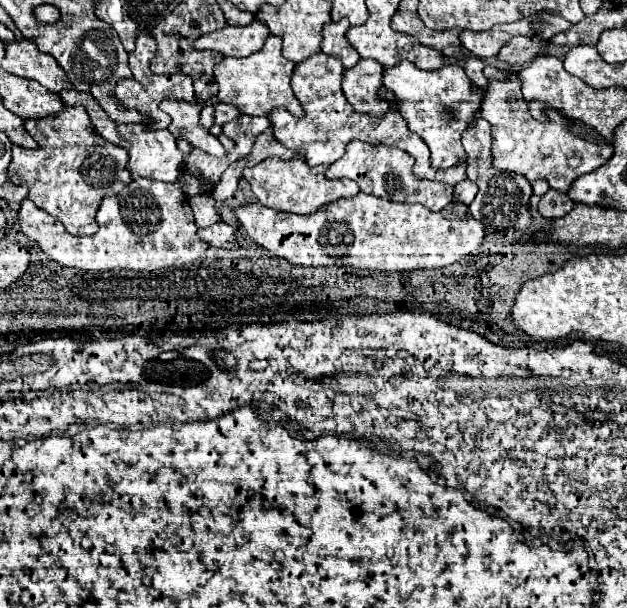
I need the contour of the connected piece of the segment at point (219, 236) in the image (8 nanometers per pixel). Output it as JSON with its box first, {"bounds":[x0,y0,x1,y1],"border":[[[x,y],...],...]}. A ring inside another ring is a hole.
{"bounds":[197,220,241,252],"border":[[[223,220],[215,222],[215,224],[209,226],[209,228],[197,228],[197,234],[199,234],[199,238],[201,238],[203,242],[207,242],[209,246],[223,248],[223,250],[227,250],[227,252],[237,252],[237,250],[241,248],[241,246],[237,244],[237,240],[235,240],[233,228],[231,228],[227,222],[223,222]]]}

